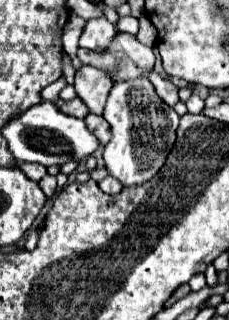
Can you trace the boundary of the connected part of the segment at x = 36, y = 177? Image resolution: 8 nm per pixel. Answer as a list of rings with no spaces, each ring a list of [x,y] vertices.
[[[22,163],[22,171],[32,179],[32,181],[40,181],[46,175],[46,167],[44,165],[30,165],[30,163]]]

